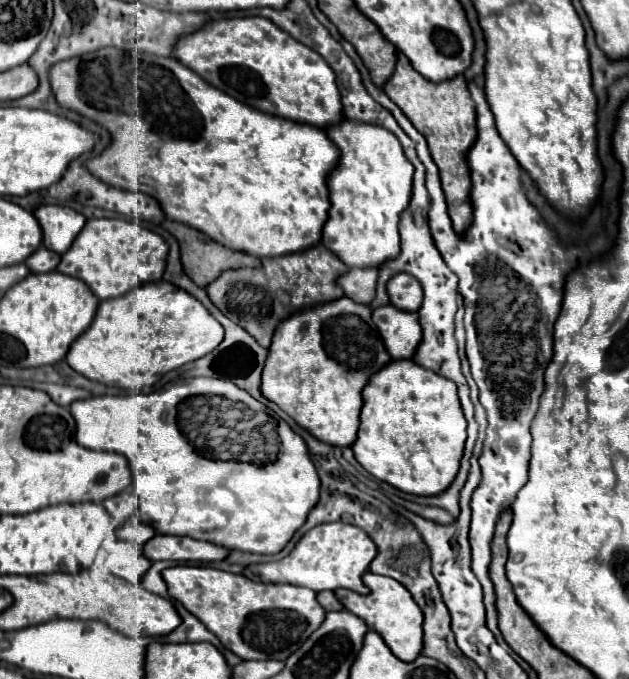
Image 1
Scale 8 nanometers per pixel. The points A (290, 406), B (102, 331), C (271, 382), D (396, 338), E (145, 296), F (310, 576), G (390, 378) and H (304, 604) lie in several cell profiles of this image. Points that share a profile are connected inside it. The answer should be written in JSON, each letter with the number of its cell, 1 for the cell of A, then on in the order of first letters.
{"A":1,"B":2,"C":1,"D":3,"E":2,"F":4,"G":5,"H":6}

